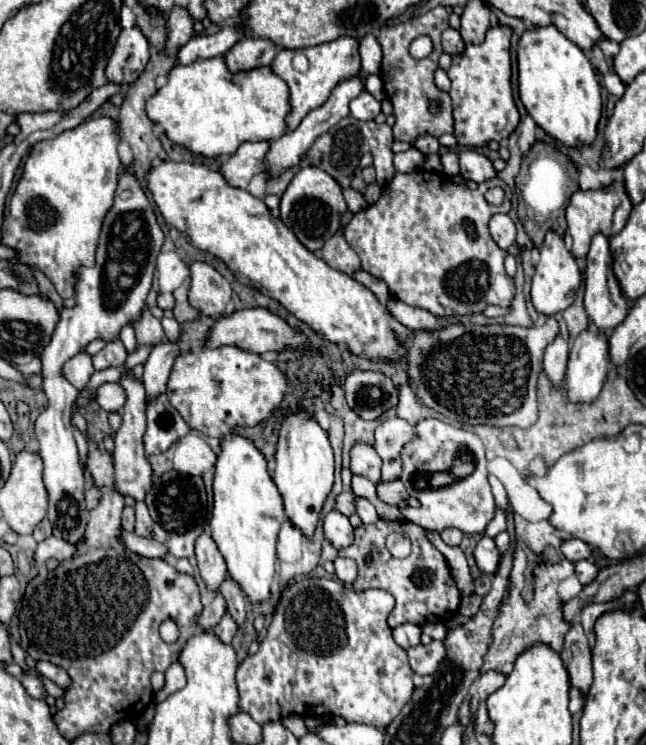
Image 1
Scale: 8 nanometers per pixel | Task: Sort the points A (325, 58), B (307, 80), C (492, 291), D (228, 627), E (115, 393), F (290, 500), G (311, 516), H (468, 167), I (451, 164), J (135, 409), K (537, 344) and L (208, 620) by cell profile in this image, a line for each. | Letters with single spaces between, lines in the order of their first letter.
A B
C
D
E
F G
H
I
J
K
L

